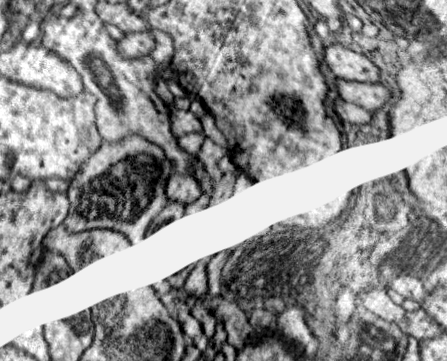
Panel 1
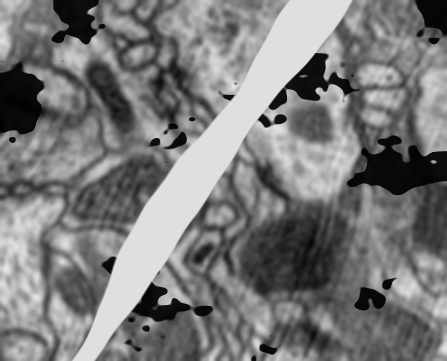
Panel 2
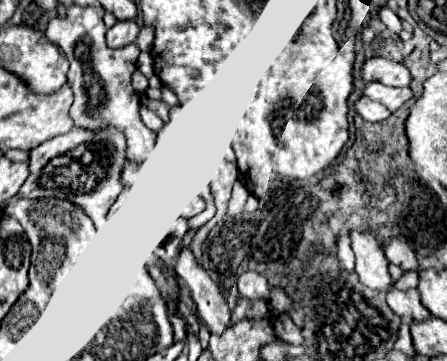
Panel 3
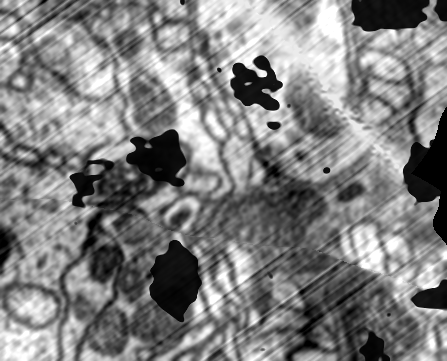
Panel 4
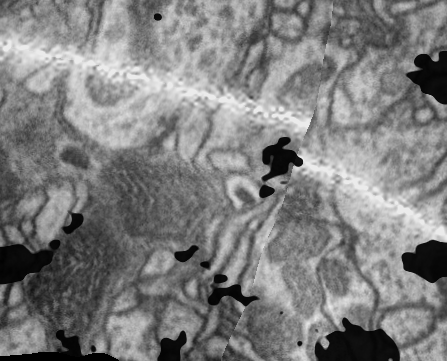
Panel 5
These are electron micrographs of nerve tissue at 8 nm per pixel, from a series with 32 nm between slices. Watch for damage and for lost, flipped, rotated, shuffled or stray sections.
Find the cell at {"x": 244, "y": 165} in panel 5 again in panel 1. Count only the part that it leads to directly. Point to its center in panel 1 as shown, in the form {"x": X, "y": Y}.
{"x": 182, "y": 189}

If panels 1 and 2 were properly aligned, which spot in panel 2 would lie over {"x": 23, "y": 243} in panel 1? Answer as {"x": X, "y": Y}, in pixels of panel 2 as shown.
{"x": 22, "y": 242}

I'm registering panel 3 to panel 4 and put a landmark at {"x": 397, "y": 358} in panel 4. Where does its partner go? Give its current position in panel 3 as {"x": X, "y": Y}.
{"x": 367, "y": 354}

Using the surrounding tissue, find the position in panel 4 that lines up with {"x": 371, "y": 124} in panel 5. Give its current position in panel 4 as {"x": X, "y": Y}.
{"x": 73, "y": 95}

